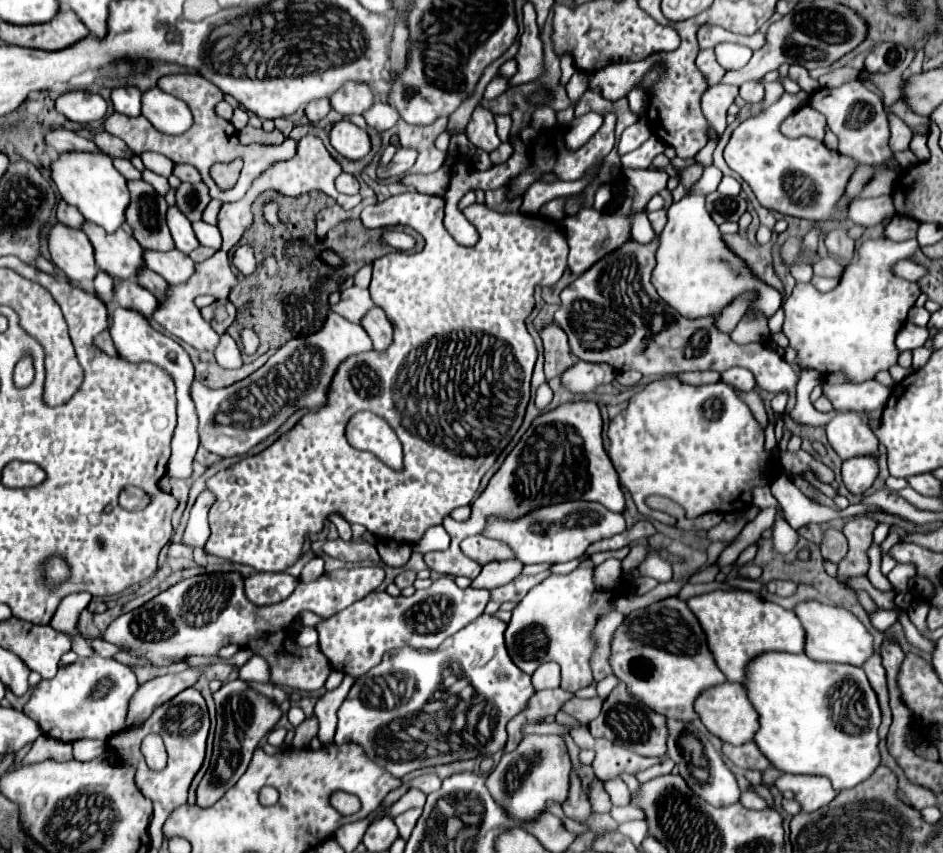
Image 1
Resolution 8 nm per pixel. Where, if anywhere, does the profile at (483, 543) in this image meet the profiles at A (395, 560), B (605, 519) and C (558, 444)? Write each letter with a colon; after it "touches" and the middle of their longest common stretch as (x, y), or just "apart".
A: apart
B: touches (503, 542)
C: touches (465, 553)

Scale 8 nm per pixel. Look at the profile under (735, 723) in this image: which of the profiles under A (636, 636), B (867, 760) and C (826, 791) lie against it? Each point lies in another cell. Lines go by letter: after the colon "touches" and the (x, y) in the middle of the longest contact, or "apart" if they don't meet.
A: touches (703, 692)
B: touches (753, 708)
C: apart

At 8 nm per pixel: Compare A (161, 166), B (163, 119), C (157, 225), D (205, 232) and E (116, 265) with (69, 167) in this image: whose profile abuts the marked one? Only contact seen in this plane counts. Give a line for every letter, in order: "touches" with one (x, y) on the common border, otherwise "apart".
A: apart
B: apart
C: touches (130, 200)
D: apart
E: touches (104, 229)

